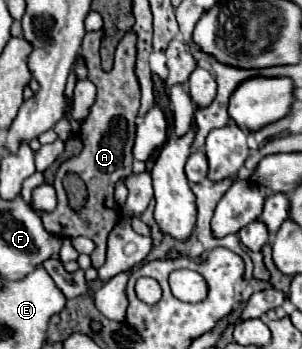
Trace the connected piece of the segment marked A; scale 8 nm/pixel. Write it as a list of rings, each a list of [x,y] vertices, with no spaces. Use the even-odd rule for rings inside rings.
[[[102,30],[98,32],[88,32],[84,36],[84,42],[80,46],[78,56],[84,58],[84,64],[88,68],[88,80],[92,80],[98,88],[96,94],[96,102],[90,110],[90,116],[82,122],[82,130],[80,130],[80,140],[84,144],[84,150],[78,156],[68,158],[56,172],[56,182],[54,188],[58,192],[58,206],[54,212],[44,214],[42,216],[42,224],[44,228],[54,234],[56,238],[74,238],[74,236],[88,236],[96,248],[90,254],[92,258],[92,266],[98,270],[104,264],[104,256],[106,256],[106,236],[108,232],[114,228],[114,224],[120,218],[120,208],[116,208],[116,200],[114,200],[114,186],[116,182],[128,178],[132,174],[132,142],[134,142],[134,132],[136,132],[136,110],[140,108],[140,86],[136,82],[136,74],[134,74],[134,64],[136,64],[136,36],[132,32],[128,32],[118,48],[116,48],[116,58],[114,58],[114,68],[112,72],[104,72],[100,68],[100,38],[102,38]],[[68,172],[78,174],[86,186],[88,186],[88,194],[90,194],[90,202],[80,210],[74,212],[68,206],[68,196],[62,188],[62,180]]]

